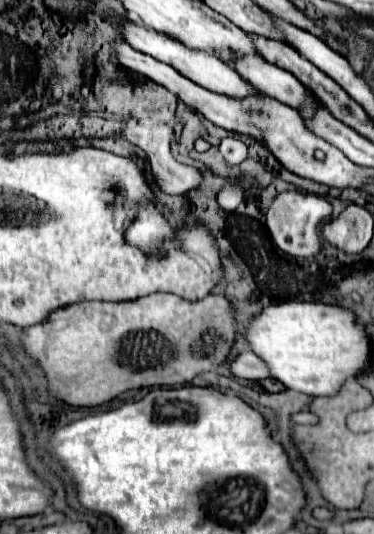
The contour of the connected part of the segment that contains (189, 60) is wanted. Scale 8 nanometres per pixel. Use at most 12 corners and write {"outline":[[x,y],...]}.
{"outline":[[124,24],[126,42],[202,88],[236,100],[260,96],[212,54]]}

